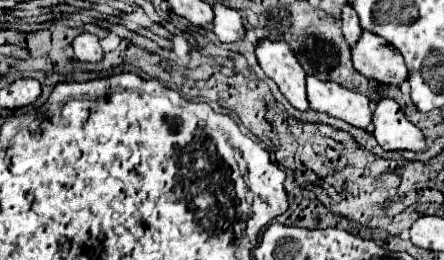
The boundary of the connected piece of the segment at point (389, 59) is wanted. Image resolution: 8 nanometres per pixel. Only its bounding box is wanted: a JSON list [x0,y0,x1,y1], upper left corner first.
[351,31,407,85]

